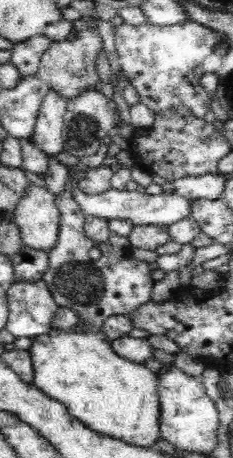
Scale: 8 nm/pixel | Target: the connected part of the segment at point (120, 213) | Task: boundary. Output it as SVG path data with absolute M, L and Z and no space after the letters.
M76 182L72 187L72 196L86 216L104 217L107 221L111 219L129 221L133 226L171 226L190 217L191 200L186 197L173 195L172 193L147 195L147 193L138 192L137 190L108 189L97 195L89 195L83 192Z

